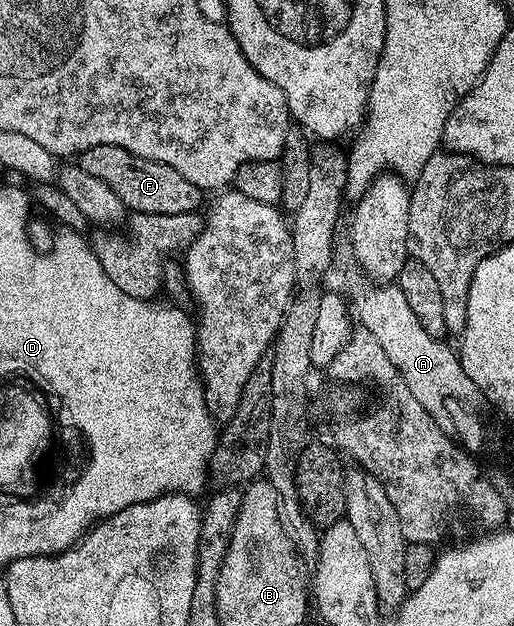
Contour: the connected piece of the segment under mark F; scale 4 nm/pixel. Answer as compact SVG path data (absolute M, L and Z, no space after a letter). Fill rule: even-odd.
M111 145L88 147L88 151L80 154L80 164L84 171L88 171L88 175L96 175L96 179L100 179L100 183L108 183L108 187L112 187L112 191L116 191L116 195L120 195L127 210L135 213L151 213L152 215L192 213L199 208L198 204L204 197L203 190L198 189L196 183L188 183L188 179L184 179L184 175L180 175L180 171L172 171L172 167L168 167L164 163L134 157L128 151L124 151L124 147L112 147Z

